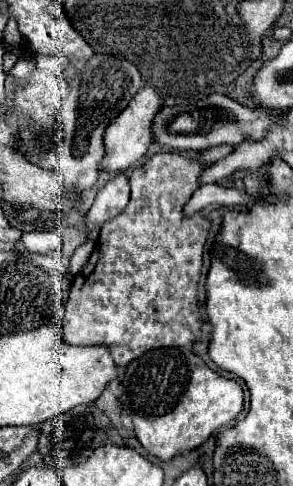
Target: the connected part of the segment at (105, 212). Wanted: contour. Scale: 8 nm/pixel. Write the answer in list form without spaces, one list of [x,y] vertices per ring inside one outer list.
[[[125,174],[113,176],[99,192],[89,210],[87,226],[105,224],[115,214],[119,214],[129,202],[129,178]]]

